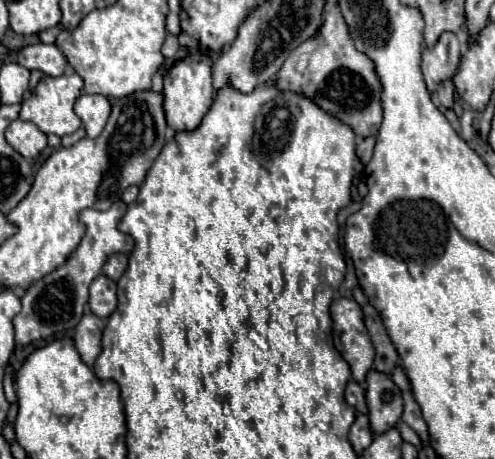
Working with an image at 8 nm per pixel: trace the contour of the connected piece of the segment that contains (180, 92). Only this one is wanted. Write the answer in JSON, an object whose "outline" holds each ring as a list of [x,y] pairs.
{"outline":[[[192,53],[184,59],[176,61],[166,77],[164,77],[164,111],[168,125],[174,131],[192,131],[192,127],[200,125],[200,119],[208,113],[208,107],[214,99],[212,85],[212,61],[204,53]]]}

